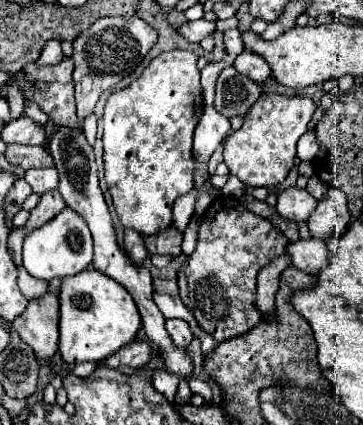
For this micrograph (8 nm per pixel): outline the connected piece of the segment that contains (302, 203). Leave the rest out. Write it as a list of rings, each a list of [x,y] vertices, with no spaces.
[[[291,187],[277,197],[277,213],[293,223],[307,221],[309,215],[315,211],[315,207],[317,199],[313,199],[305,189]]]

